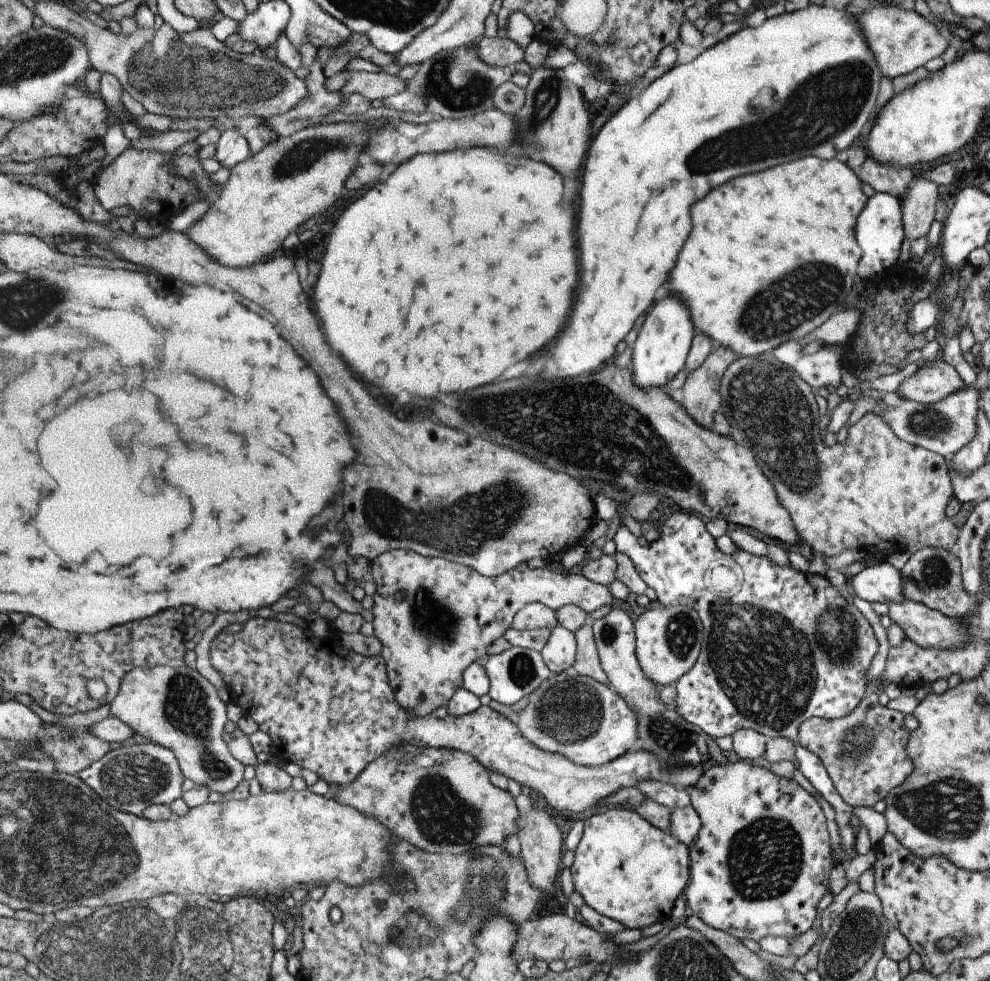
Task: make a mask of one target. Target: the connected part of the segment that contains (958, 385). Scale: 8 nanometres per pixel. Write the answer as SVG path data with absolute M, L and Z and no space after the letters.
M935 360L923 366L921 370L917 370L911 378L907 378L897 388L897 394L901 394L909 402L937 404L947 396L957 394L963 388L965 384L961 382L961 376L957 374L957 370L953 370L943 360Z

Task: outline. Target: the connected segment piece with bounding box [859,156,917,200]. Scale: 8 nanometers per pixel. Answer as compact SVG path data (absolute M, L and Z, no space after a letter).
M867 156L867 160L861 166L859 180L867 182L875 190L875 194L891 194L893 198L901 200L917 178L911 170L887 168Z

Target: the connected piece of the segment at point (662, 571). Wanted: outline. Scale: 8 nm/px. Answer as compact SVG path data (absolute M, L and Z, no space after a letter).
M677 510L671 516L667 516L659 532L659 538L647 546L639 546L635 542L635 536L631 536L625 526L617 530L613 542L617 554L629 556L645 586L653 588L657 600L665 608L691 606L699 612L705 644L695 666L673 684L677 692L673 710L681 718L685 718L685 722L693 724L705 738L717 740L723 736L733 736L739 730L755 730L767 736L767 740L791 740L795 744L795 768L813 784L813 788L821 794L823 800L829 802L829 806L835 812L837 832L841 836L839 840L847 866L851 860L849 854L855 852L853 844L857 834L857 828L851 828L849 824L853 808L845 804L843 798L837 794L821 760L813 752L799 746L797 738L799 726L807 718L845 718L859 706L867 690L877 688L877 682L867 682L865 678L867 666L877 652L877 640L869 622L853 604L849 604L839 594L837 588L829 586L825 576L809 572L803 574L793 570L791 566L781 568L773 564L767 556L757 558L743 550L739 550L733 556L723 554L717 548L715 538L707 532L707 526L703 524L701 516L691 512Z

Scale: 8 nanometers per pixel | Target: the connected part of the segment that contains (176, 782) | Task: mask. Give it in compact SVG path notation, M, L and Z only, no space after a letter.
M143 742L139 746L135 744L111 750L101 762L95 762L81 772L79 778L103 794L103 798L107 798L107 802L117 810L143 818L149 806L169 806L177 798L183 798L183 782L187 776L183 774L181 762L173 750L155 742Z

